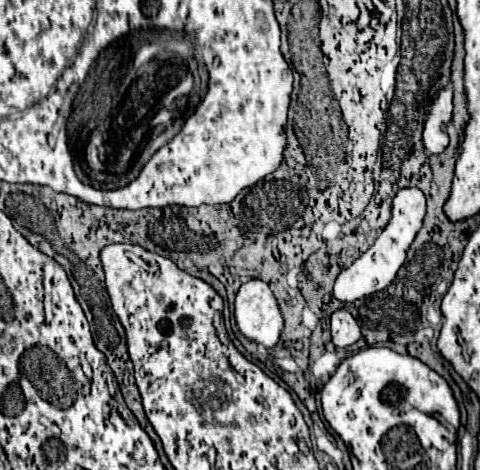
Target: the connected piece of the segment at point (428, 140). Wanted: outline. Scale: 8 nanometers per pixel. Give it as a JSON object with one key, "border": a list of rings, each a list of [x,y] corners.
{"border":[[[444,86],[436,92],[436,96],[428,104],[428,114],[424,120],[422,144],[428,154],[440,154],[448,146],[446,124],[452,118],[452,90]]]}

